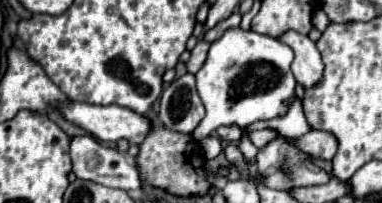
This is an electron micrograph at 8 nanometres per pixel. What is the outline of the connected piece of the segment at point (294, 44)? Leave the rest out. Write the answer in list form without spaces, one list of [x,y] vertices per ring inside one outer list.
[[[286,31],[282,33],[282,37],[278,37],[278,41],[290,45],[290,49],[294,51],[292,73],[300,85],[312,87],[322,79],[324,65],[316,49],[316,43],[308,35],[302,35],[298,31]]]

